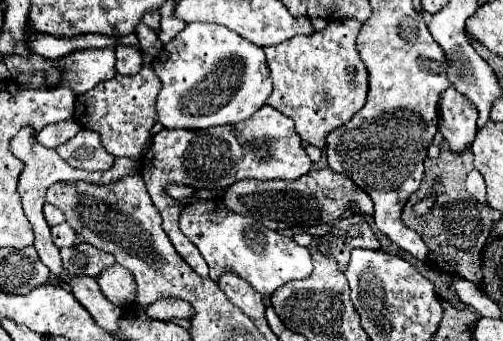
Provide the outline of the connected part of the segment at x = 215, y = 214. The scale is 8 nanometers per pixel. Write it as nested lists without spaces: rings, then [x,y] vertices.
[[[200,200],[188,204],[180,216],[180,230],[204,256],[212,280],[218,280],[222,272],[234,272],[252,284],[262,296],[272,296],[282,284],[302,280],[312,272],[312,254],[308,248],[298,246],[288,236],[264,228],[252,218],[230,212],[222,200]]]

